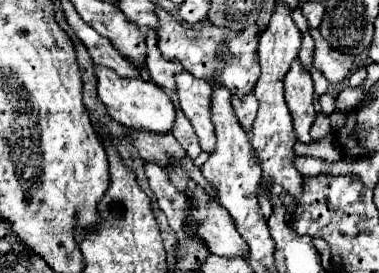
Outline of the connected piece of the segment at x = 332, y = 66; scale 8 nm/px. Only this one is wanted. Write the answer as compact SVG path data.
M310 28L308 32L310 32L310 36L312 36L314 42L316 42L314 66L316 66L330 82L334 82L334 84L336 84L336 82L342 82L342 80L348 76L348 72L350 72L350 68L352 68L352 64L354 64L354 56L342 54L342 52L330 48L328 42L326 42L326 40L322 38L322 34L318 32L318 28Z

